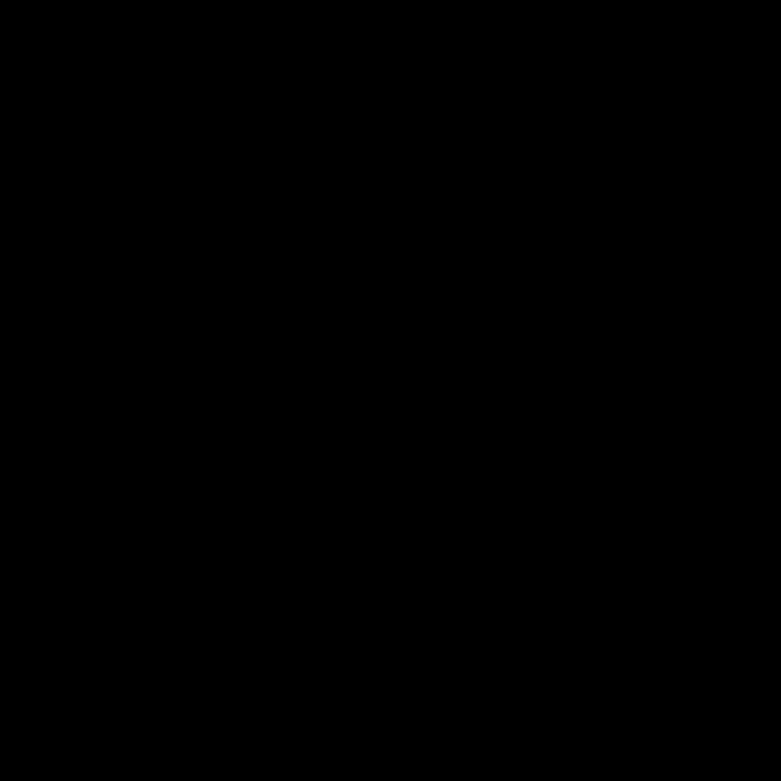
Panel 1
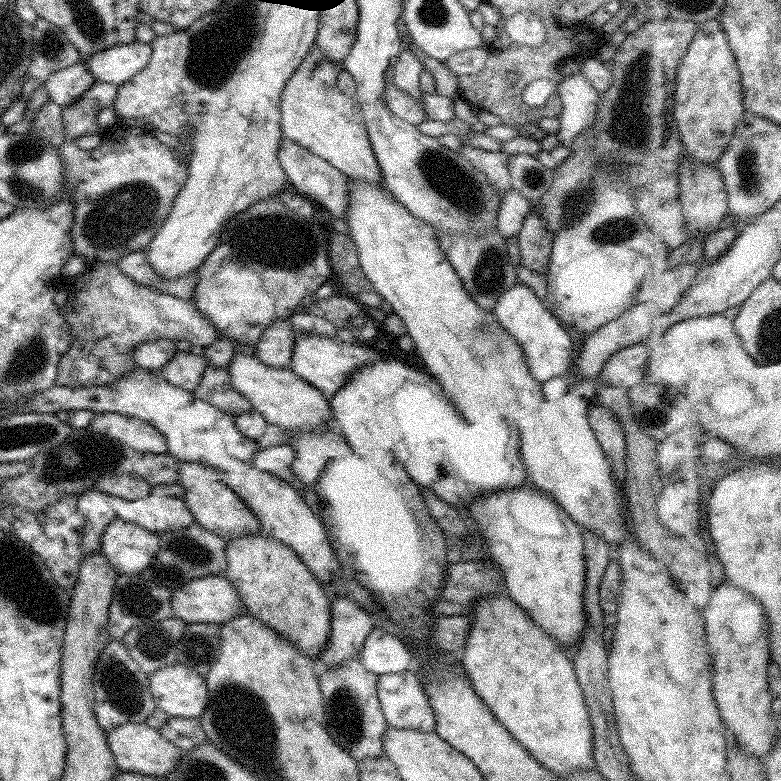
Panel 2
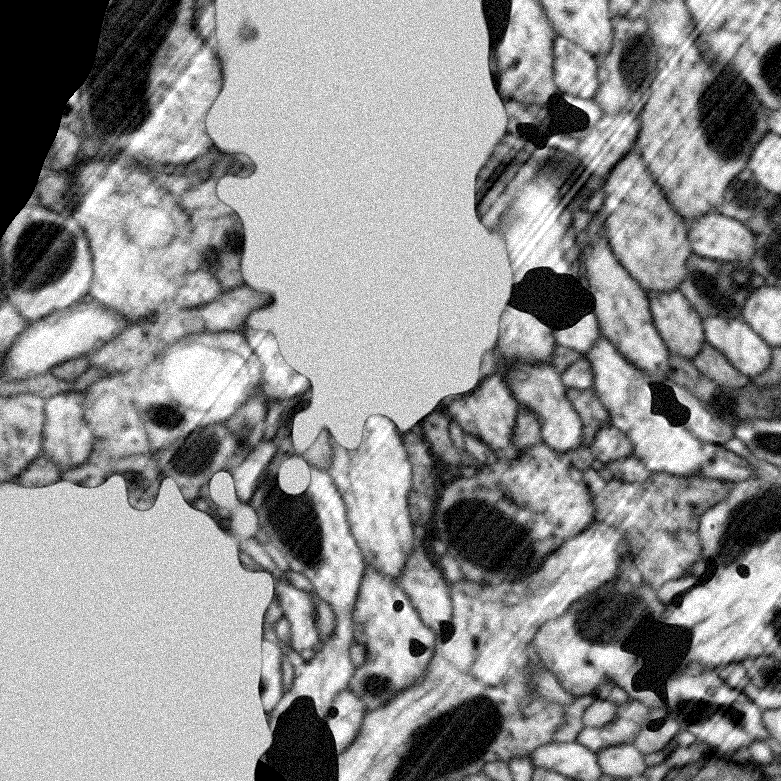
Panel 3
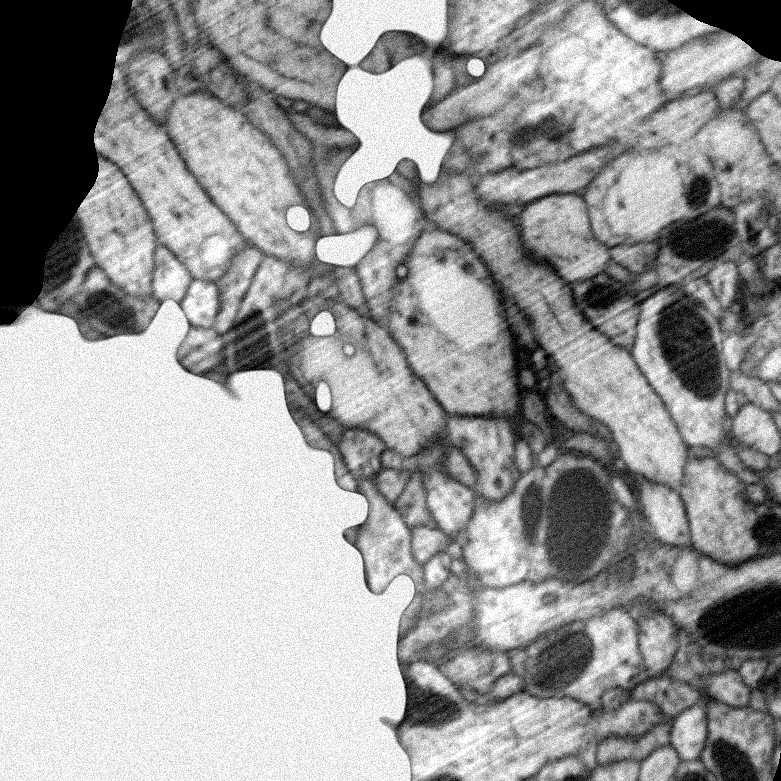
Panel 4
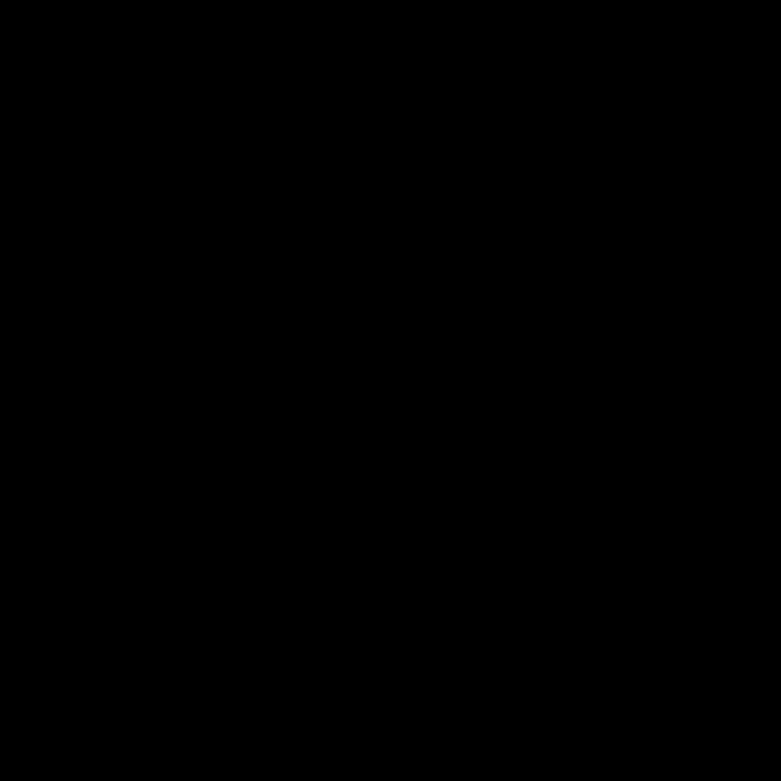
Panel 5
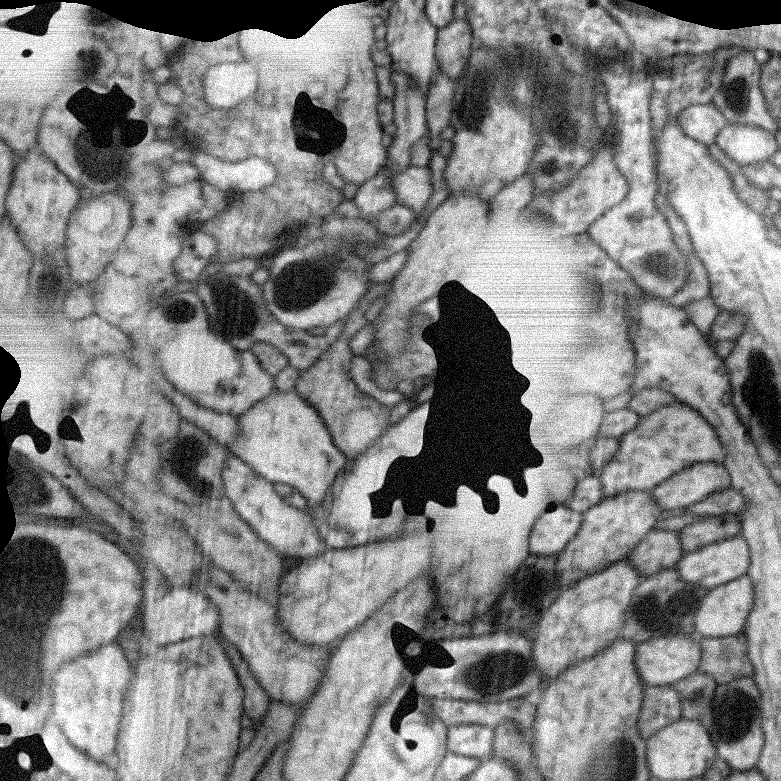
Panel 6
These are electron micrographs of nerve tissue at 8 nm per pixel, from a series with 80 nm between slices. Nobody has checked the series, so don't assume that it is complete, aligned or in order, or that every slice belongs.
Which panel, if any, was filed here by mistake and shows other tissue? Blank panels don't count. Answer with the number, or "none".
none

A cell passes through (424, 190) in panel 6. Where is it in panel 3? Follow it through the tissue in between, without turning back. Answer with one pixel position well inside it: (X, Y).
(297, 605)

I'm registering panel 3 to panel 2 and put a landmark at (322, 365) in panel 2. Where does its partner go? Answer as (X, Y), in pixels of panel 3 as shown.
(487, 402)

